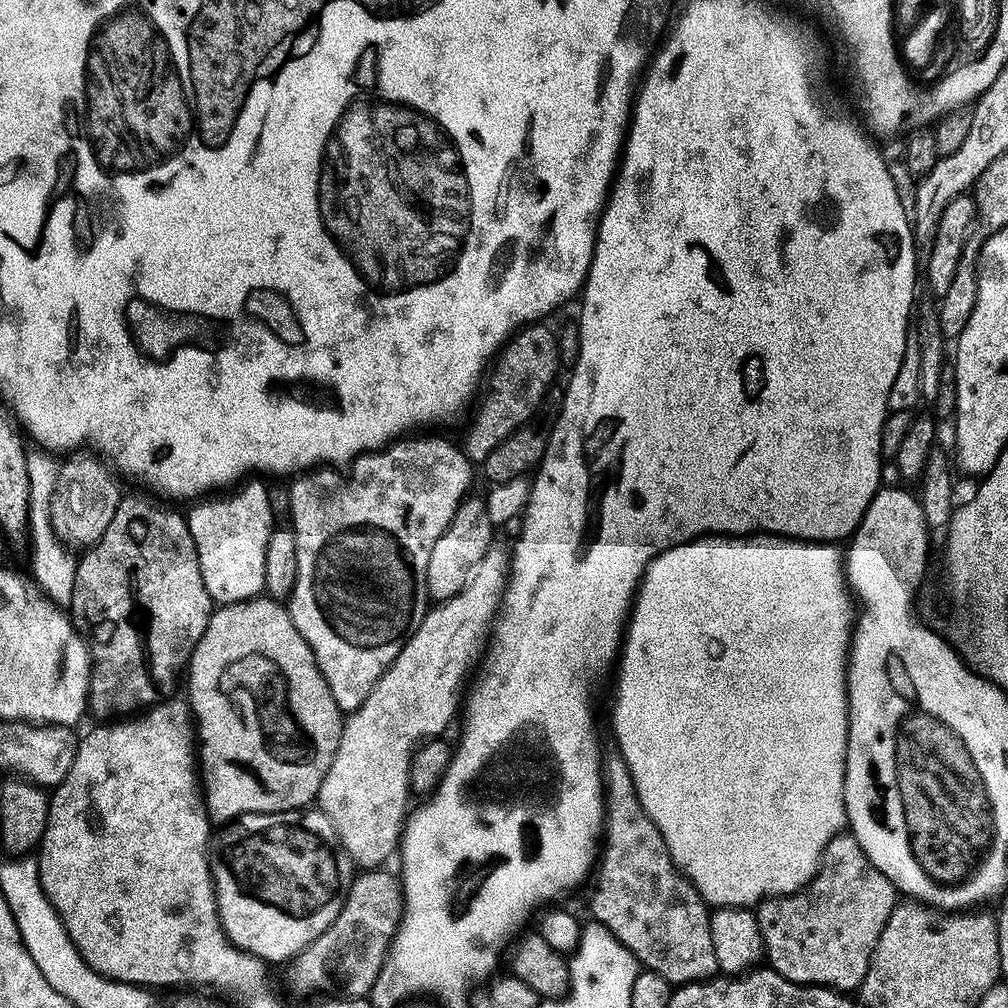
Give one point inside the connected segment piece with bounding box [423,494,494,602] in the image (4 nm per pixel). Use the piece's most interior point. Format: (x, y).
(468, 538)

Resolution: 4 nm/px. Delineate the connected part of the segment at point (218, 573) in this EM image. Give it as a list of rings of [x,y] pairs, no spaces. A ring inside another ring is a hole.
[[[249,479],[244,482],[249,484],[241,483],[232,490],[237,492],[217,495],[217,500],[201,499],[186,512],[188,529],[198,550],[198,566],[202,566],[202,582],[217,605],[252,600],[264,592],[266,542],[270,542],[274,521],[268,488],[260,480]]]

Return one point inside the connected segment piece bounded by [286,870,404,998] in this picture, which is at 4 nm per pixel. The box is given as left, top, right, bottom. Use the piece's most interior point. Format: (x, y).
(357, 942)

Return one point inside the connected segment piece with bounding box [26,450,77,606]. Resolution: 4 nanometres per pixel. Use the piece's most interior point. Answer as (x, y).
(53, 568)

